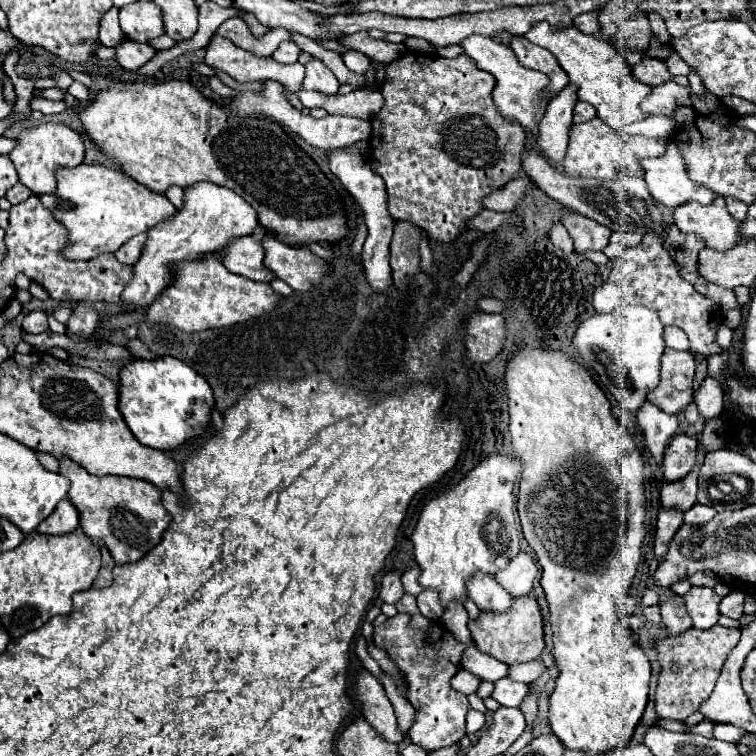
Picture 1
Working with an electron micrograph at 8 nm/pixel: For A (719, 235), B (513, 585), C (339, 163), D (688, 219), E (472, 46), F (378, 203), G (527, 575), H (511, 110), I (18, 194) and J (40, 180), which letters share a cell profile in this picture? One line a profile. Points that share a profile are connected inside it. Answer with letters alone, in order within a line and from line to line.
A D
B G
C F
E H
I
J

